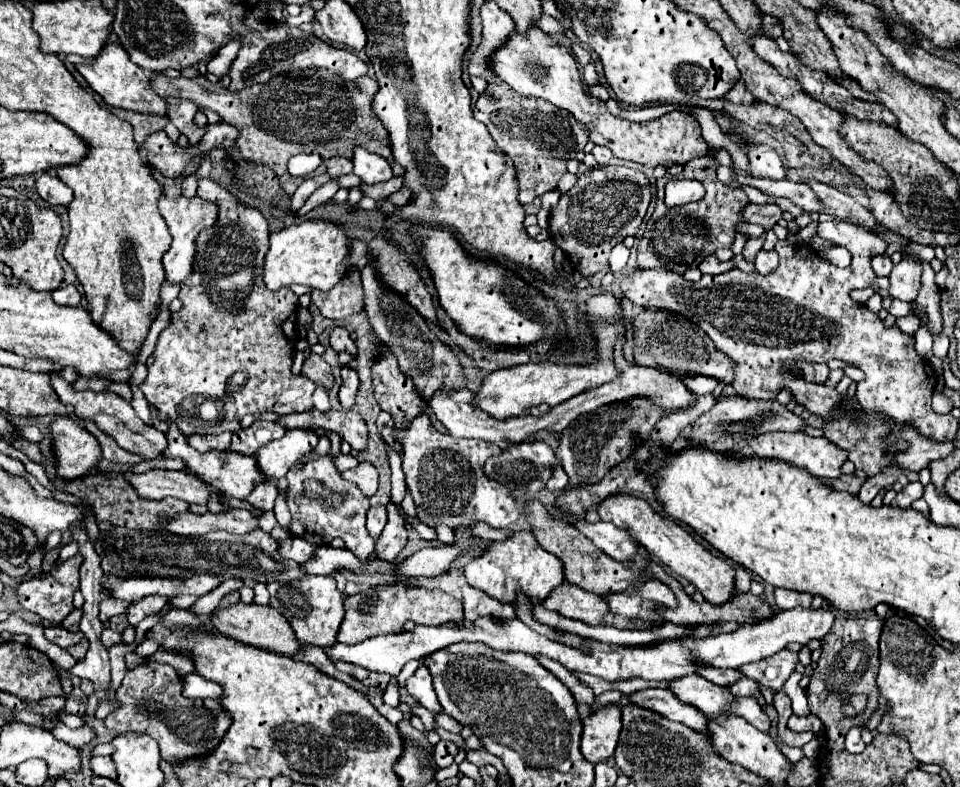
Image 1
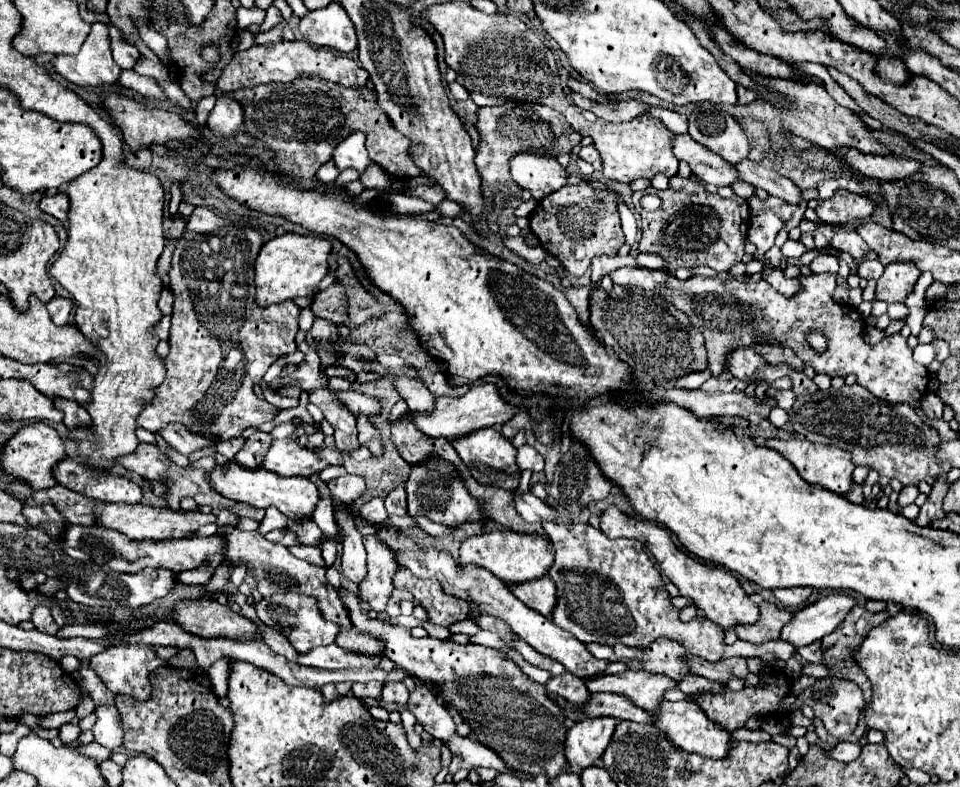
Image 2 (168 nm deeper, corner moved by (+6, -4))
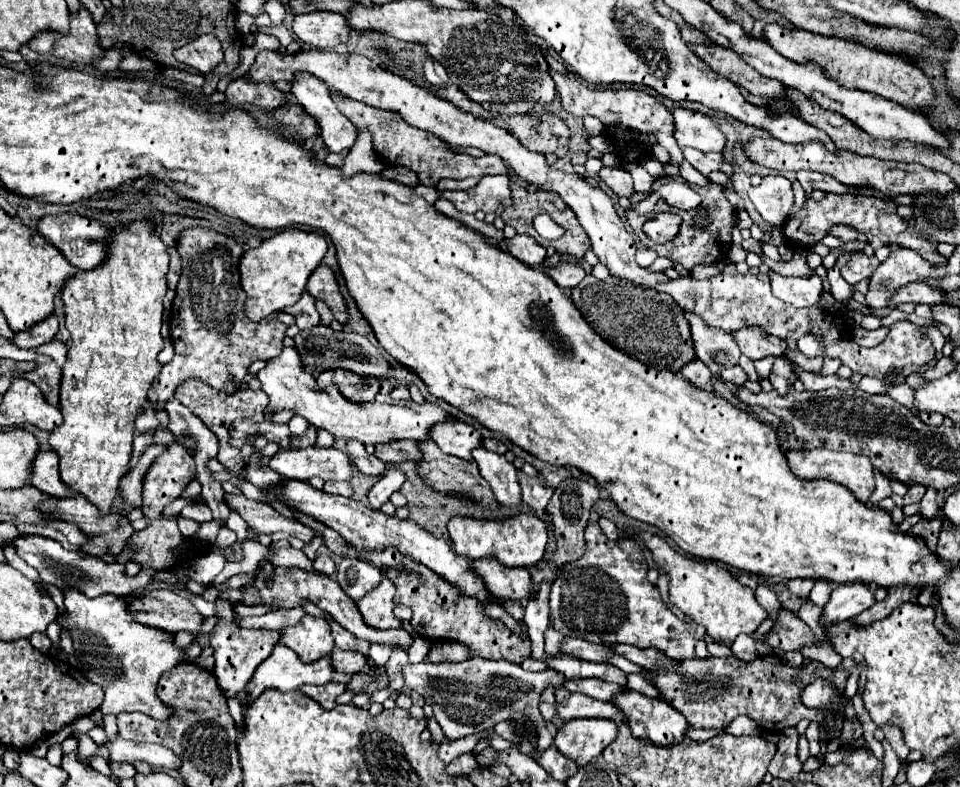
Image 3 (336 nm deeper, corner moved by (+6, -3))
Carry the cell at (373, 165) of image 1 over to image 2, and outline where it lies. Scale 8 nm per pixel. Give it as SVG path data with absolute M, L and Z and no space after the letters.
M352 132L348 138L344 138L336 150L334 150L334 164L344 170L344 168L356 168L358 172L364 172L366 166L370 164L368 152L366 152L366 136L364 132Z

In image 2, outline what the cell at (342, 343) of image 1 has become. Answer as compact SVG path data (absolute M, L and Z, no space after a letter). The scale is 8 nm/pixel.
M316 318L312 328L310 328L310 334L318 340L336 340L338 338L338 330L336 330L336 324L324 320L324 318Z

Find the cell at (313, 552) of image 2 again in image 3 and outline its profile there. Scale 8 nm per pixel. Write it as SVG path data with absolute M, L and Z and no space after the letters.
M318 555L318 557L314 559L314 569L320 571L320 573L324 573L324 575L332 575L332 573L336 571L336 565L334 565L334 561L332 561L330 557Z

